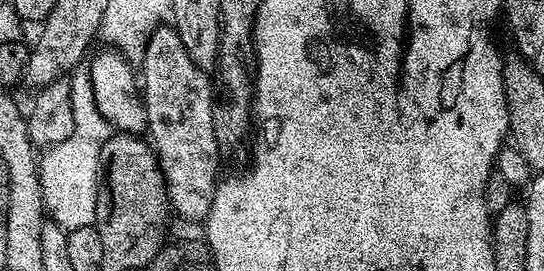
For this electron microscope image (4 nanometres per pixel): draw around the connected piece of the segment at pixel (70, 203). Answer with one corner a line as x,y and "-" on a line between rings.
78,68
69,75
70,104
74,117
74,131
68,140
49,147
41,155
38,179
42,185
42,205
49,221
55,222
67,232
85,226
94,226
96,216
96,192
98,191
98,161
100,148
112,133
109,122
105,122
96,108
96,100
90,83
90,72

